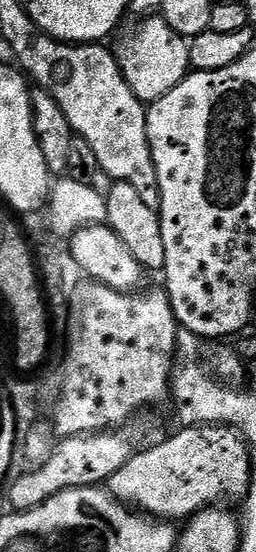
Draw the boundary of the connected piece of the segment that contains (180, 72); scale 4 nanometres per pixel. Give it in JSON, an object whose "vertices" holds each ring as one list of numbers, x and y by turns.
{"vertices":[[148,17,133,35,124,35,114,46,114,58,122,72,127,90,140,98,141,103,151,105,170,89,174,89,188,74,190,61,189,40,183,39,166,21,159,17]]}

